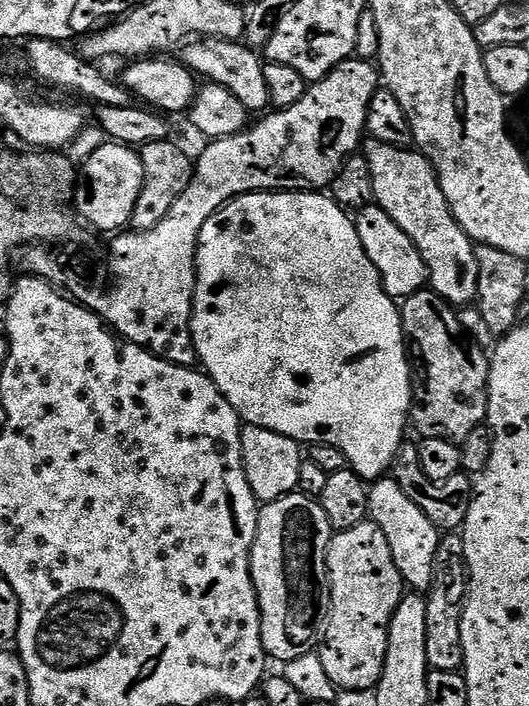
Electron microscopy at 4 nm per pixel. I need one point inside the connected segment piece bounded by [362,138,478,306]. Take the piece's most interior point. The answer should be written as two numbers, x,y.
405,184

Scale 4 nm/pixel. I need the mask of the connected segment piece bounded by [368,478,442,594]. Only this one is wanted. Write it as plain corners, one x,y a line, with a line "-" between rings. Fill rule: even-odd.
381,478
369,487
368,493
371,523
377,524
382,534
386,534
386,542
390,542
390,554
394,554
394,566
398,566
398,574
413,593
427,593
436,577
436,555
441,530
403,493
397,480

